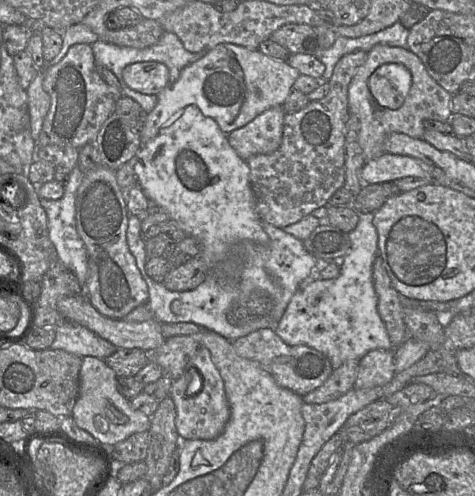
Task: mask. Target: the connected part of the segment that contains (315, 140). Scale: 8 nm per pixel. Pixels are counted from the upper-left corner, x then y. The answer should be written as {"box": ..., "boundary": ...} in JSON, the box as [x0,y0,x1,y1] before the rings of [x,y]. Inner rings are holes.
{"box":[246,51,366,228],"boundary":[[[364,51],[343,56],[328,80],[328,93],[298,112],[285,114],[280,147],[271,154],[254,155],[246,161],[256,210],[262,221],[279,228],[296,223],[315,209],[327,206],[332,195],[344,186],[348,89],[354,73],[366,57]]]}

